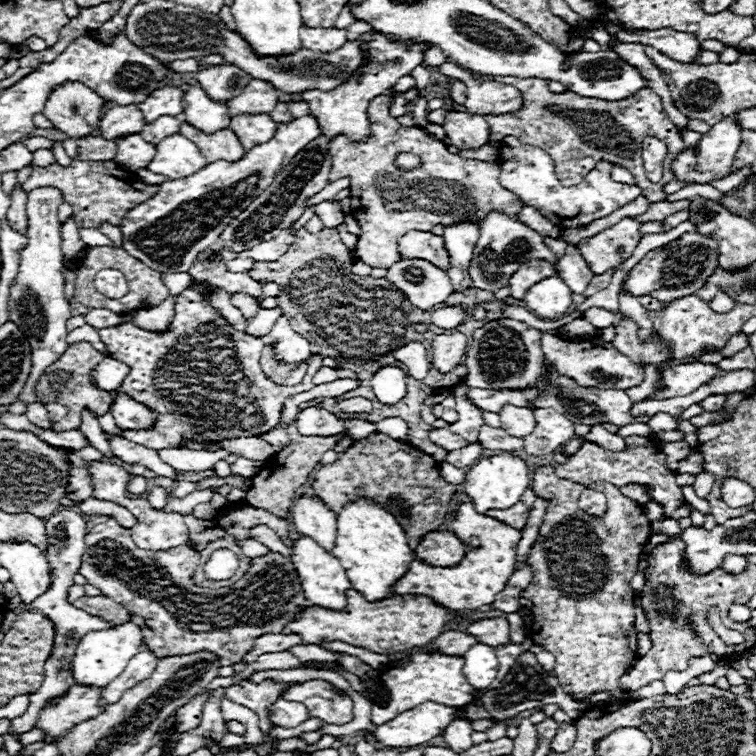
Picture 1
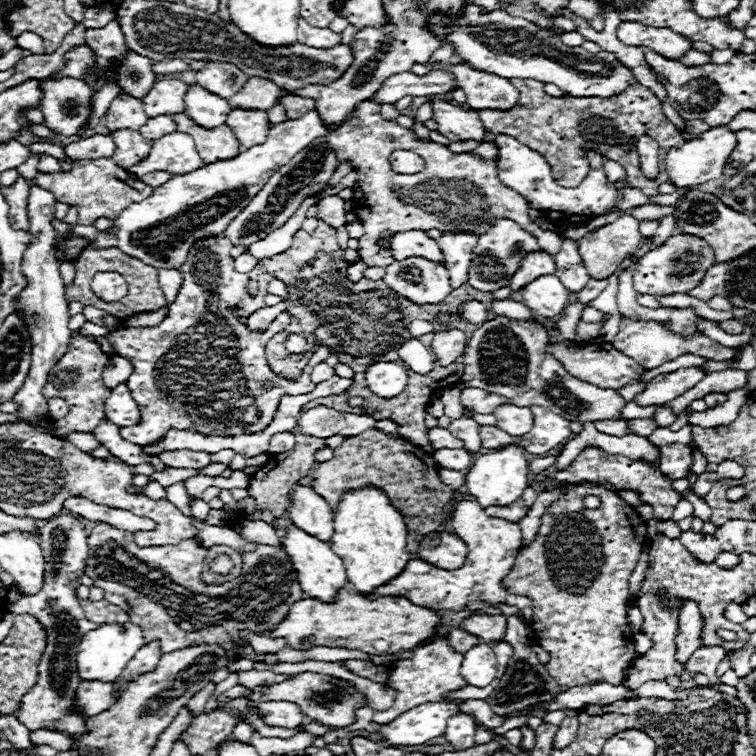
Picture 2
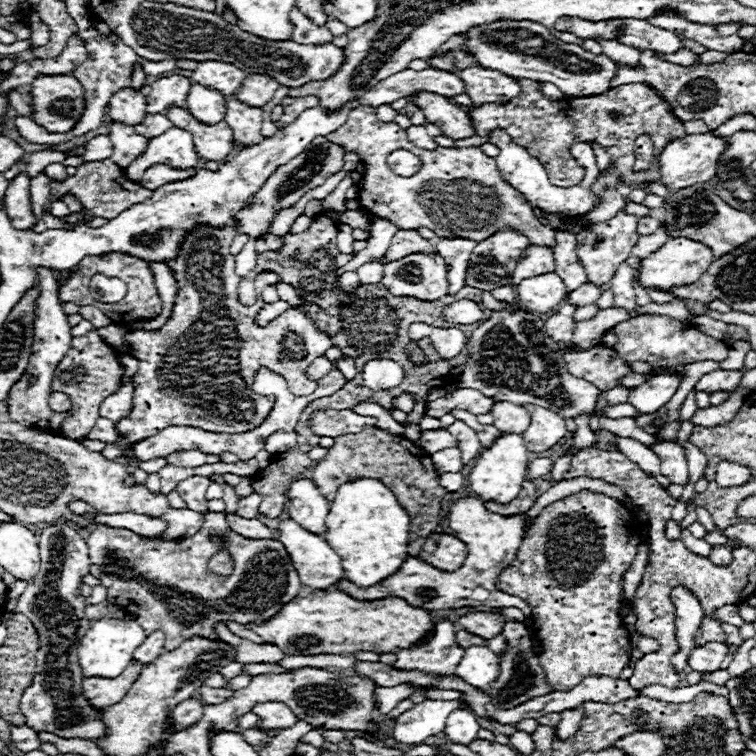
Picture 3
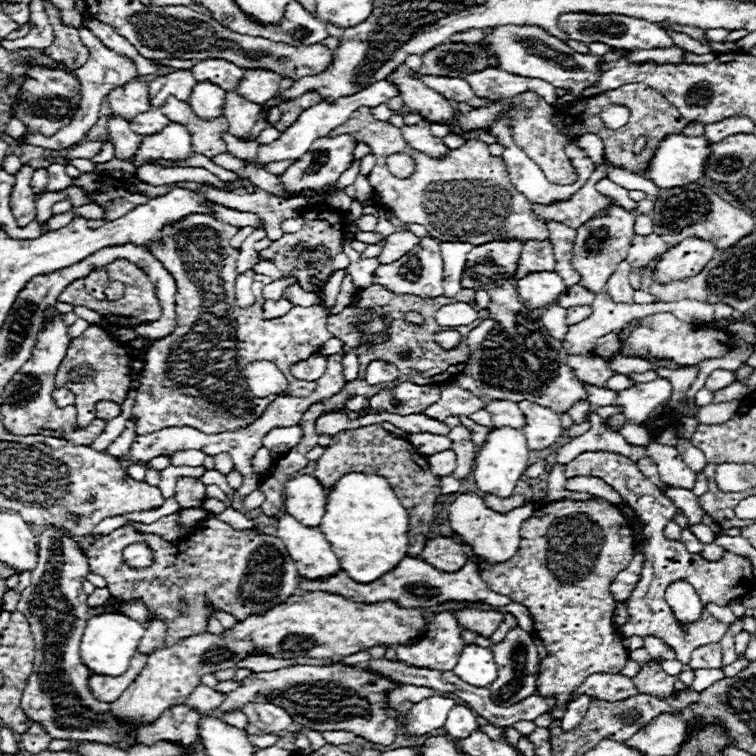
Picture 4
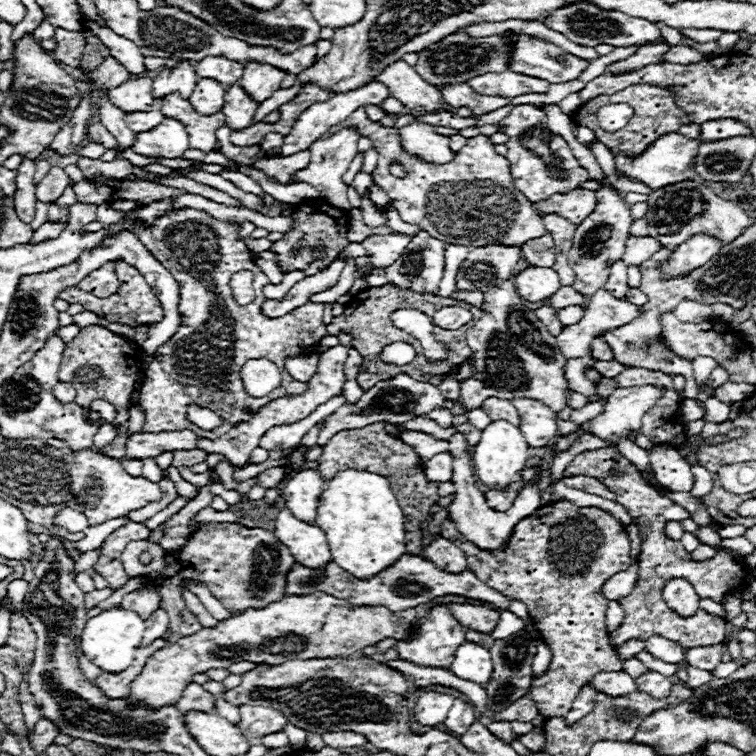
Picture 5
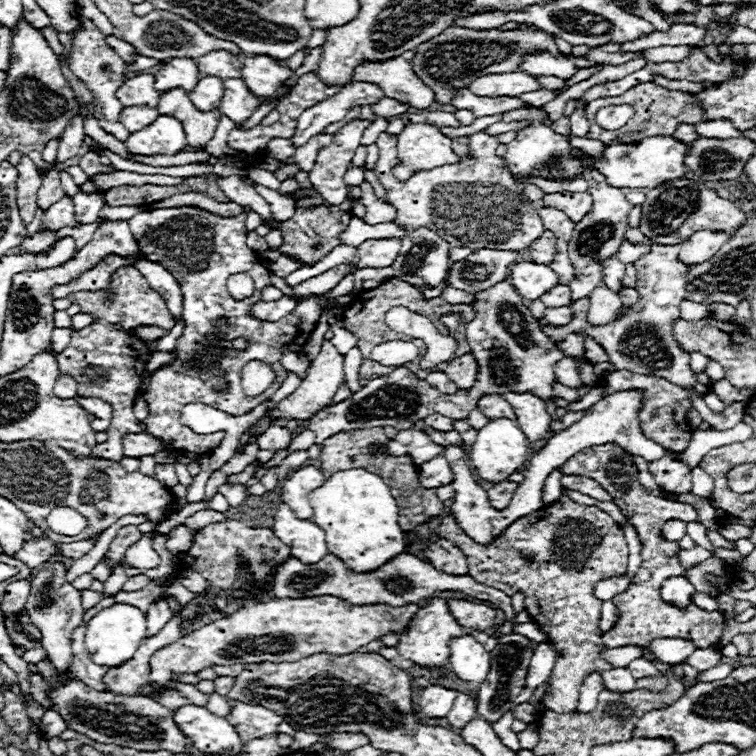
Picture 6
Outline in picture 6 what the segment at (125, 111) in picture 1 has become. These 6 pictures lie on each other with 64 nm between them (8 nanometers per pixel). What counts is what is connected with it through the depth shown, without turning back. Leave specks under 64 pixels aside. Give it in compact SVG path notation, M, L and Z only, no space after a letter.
M140 74L124 80L124 84L118 88L122 106L158 106L160 94L154 90L154 82L156 80L152 74Z

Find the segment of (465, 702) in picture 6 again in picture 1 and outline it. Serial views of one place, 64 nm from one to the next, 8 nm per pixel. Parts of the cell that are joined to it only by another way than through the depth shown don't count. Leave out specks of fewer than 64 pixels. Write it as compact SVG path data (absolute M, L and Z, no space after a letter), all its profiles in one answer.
M456 718L446 728L446 734L444 734L446 746L450 746L450 750L468 750L472 746L470 734L472 734L470 722L466 718Z

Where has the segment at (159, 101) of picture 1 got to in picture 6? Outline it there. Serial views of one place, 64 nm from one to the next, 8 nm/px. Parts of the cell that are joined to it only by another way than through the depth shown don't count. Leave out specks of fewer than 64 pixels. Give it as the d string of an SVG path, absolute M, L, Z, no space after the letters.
M174 58L166 62L158 74L156 74L156 84L154 88L158 92L166 92L172 88L182 88L186 92L192 92L192 88L198 84L198 66L192 58Z

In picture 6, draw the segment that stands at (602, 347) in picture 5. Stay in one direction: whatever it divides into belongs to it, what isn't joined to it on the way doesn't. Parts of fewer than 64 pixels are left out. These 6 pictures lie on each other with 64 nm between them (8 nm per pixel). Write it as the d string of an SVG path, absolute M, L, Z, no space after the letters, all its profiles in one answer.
M590 338L590 342L586 340L586 354L584 358L590 362L590 364L596 364L596 362L608 362L608 354L604 354L604 350L598 346L598 342L594 342Z

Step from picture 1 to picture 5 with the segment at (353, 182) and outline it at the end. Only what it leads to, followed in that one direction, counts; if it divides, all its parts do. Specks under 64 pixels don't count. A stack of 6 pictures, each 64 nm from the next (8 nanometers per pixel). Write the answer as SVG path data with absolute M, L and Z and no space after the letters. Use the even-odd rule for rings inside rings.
M358 108L348 120L330 128L328 134L336 134L342 128L356 128L360 136L368 136L372 140L372 146L378 152L378 166L372 172L374 184L378 184L388 194L392 208L400 212L404 222L418 224L428 234L434 234L434 238L448 244L452 242L466 246L522 246L524 242L546 234L542 216L514 186L508 160L494 152L494 144L488 142L488 136L468 138L468 144L454 152L450 162L432 164L422 162L418 156L406 154L402 150L398 130L380 126L380 122L372 122L364 108ZM392 160L400 160L408 168L406 178L394 178L388 172Z

